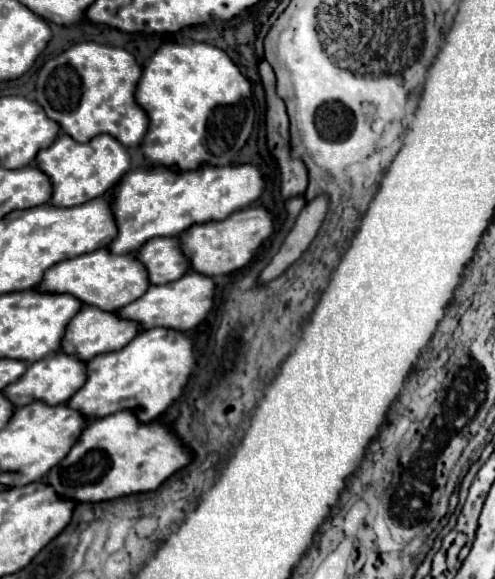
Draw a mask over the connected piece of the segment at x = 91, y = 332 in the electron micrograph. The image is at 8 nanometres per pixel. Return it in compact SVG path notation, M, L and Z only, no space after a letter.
M84 305L74 317L72 321L68 323L66 327L66 333L62 337L62 345L60 345L60 351L70 355L70 357L76 357L78 361L88 361L96 355L104 355L104 353L112 353L112 351L120 351L126 343L130 343L134 339L134 335L138 333L138 325L132 323L132 321L124 321L124 319L118 319L116 313L108 313L108 311L102 311L98 307L90 307L90 305Z

